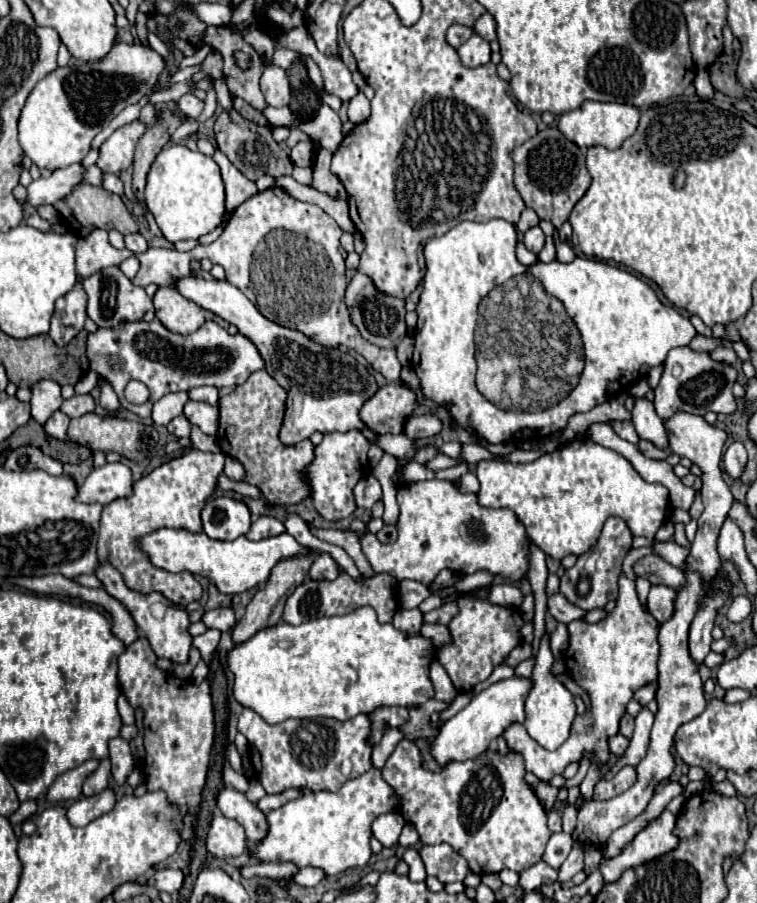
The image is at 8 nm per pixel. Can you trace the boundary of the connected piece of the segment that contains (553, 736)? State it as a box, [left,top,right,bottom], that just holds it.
[523,630,577,750]

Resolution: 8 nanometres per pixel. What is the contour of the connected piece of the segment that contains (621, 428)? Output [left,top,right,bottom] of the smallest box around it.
[613,422,639,444]

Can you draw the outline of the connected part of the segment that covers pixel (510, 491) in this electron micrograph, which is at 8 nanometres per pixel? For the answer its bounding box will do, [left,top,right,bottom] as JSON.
[475,436,669,558]

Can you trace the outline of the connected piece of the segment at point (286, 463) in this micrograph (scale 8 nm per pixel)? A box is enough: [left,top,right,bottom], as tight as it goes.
[217,370,315,504]

